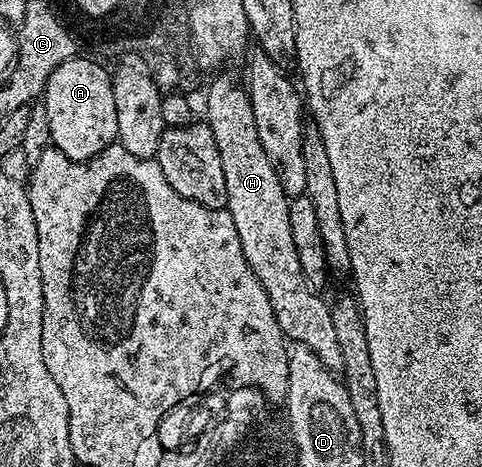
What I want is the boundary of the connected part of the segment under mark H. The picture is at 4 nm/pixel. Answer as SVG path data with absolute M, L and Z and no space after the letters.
M225 74L214 75L210 80L213 81L205 100L205 108L209 111L207 123L211 134L215 134L215 146L219 146L219 162L223 162L227 182L227 210L239 233L243 258L247 258L247 266L251 266L263 290L267 290L281 333L292 343L307 346L323 366L341 370L343 357L339 355L339 338L331 323L330 305L313 293L316 291L305 280L299 266L299 253L291 239L290 197L285 195L283 186L279 186L275 166L271 166L263 142L259 142L255 110L251 110L248 91L240 83L228 80Z

